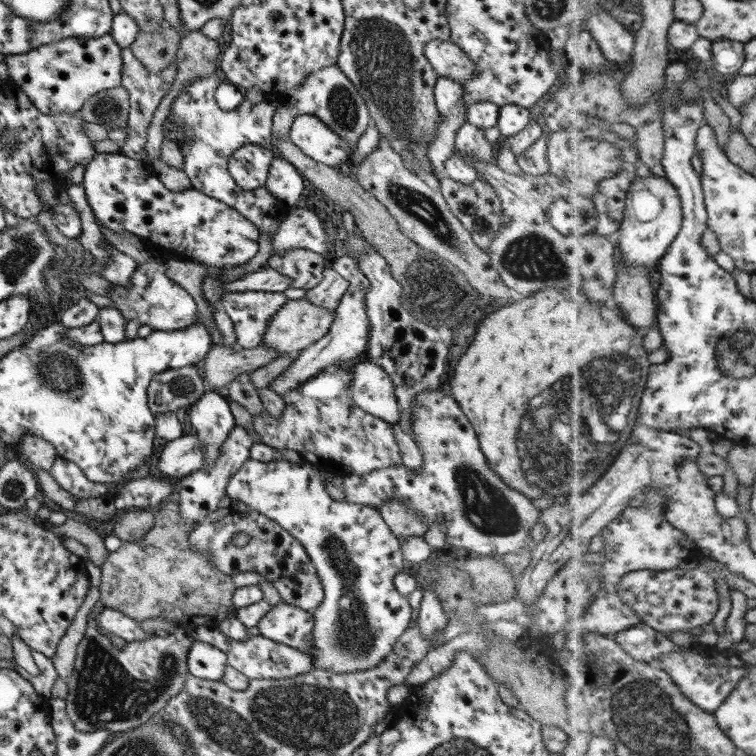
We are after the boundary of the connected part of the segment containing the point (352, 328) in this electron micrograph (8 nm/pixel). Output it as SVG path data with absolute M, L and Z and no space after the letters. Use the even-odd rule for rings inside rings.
M338 253L337 258L333 259L332 266L342 276L348 280L347 288L343 296L339 299L334 308L334 317L327 331L319 340L311 343L304 350L295 353L292 363L286 370L277 375L268 387L277 396L283 397L288 390L295 388L298 384L307 380L309 376L317 374L320 370L331 365L338 365L347 360L357 359L359 355L365 354L368 339L369 321L366 313L365 293L368 290L368 280L358 271L355 261L347 258L345 254Z

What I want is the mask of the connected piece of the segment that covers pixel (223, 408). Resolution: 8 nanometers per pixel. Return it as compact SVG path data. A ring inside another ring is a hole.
M205 388L205 392L189 405L189 422L195 432L204 439L204 465L200 469L212 467L218 455L218 448L234 425L227 404L227 398Z

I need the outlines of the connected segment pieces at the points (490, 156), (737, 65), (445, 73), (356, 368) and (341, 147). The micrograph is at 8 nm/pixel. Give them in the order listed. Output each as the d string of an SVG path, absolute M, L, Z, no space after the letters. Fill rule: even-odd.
M465 122L457 128L453 144L461 155L467 155L467 157L476 158L476 160L494 162L496 145L487 144L483 131L475 125Z
M721 40L713 43L712 66L720 74L741 73L746 57L744 43L735 40Z
M430 40L423 54L438 77L449 78L461 86L473 77L475 63L449 40Z
M370 361L352 366L348 396L363 412L390 424L400 419L400 410L389 375Z
M309 114L295 116L288 138L305 156L329 167L341 168L348 164L357 150L357 143L351 147L347 141L331 132L326 124Z

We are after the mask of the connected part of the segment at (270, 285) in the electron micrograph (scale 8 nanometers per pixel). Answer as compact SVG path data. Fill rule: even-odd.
M263 265L256 272L245 273L238 279L224 284L224 292L245 292L246 290L262 290L263 292L283 292L290 287L292 280L279 274L269 265Z

